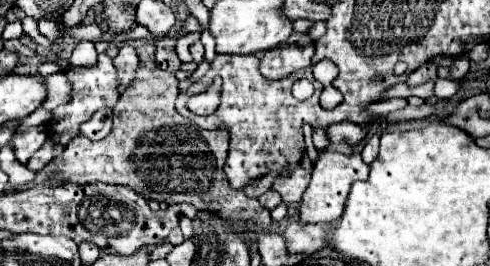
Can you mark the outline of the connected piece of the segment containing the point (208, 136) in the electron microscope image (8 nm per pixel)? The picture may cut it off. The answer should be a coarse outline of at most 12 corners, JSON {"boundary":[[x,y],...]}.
{"boundary":[[155,46],[113,108],[111,134],[75,136],[21,188],[125,184],[269,230],[231,188],[227,132],[175,110],[179,82]]}

